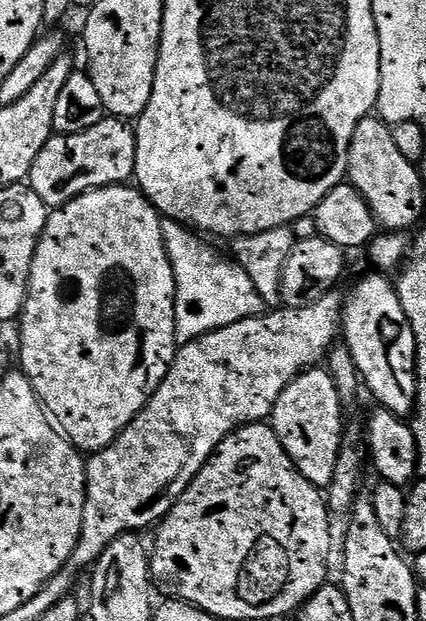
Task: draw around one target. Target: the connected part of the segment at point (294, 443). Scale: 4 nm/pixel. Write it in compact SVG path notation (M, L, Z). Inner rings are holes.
M319 363L307 364L303 372L297 372L293 380L278 390L268 407L266 422L296 467L313 482L320 482L335 466L336 455L341 455L334 394L331 393L330 382L326 374L322 374Z

